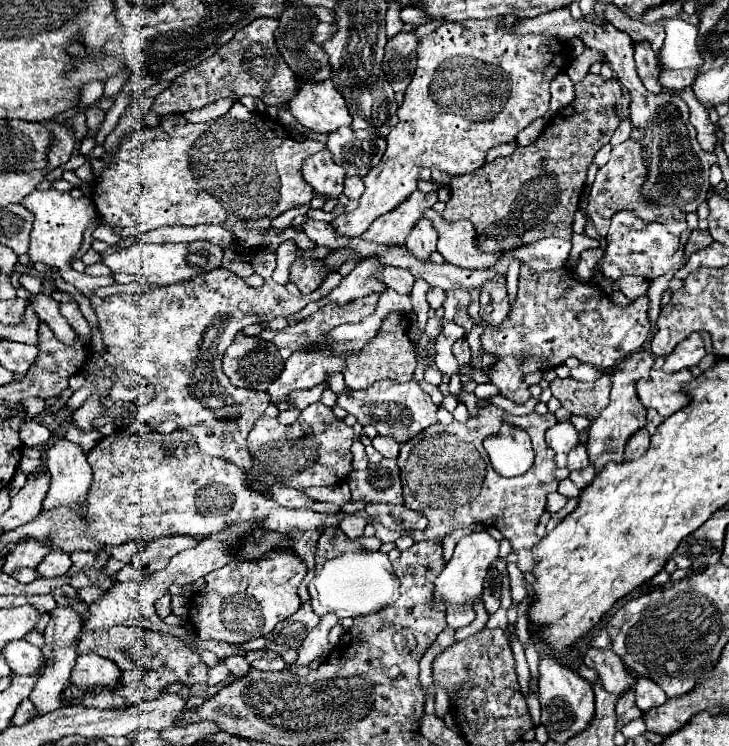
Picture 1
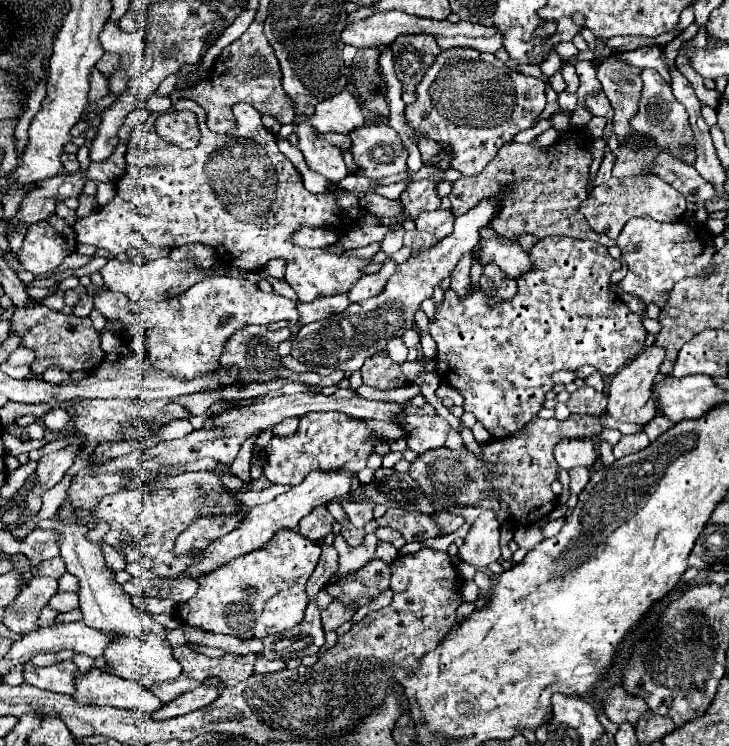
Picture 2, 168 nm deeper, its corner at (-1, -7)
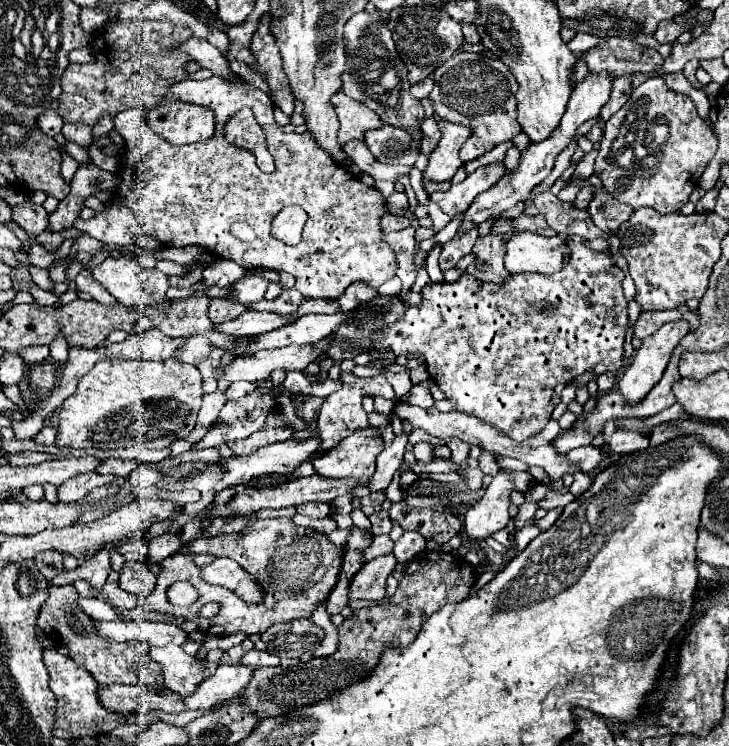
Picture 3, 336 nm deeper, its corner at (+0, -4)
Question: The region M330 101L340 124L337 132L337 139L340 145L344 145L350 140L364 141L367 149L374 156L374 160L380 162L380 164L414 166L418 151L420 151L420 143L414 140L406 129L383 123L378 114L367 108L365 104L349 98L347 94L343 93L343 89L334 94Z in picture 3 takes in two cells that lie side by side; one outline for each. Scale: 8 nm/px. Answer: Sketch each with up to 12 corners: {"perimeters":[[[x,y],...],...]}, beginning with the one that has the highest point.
{"perimeters":[[[340,92],[331,98],[340,145],[383,127],[365,104]],[[389,124],[363,141],[384,165],[413,167],[420,143]]]}

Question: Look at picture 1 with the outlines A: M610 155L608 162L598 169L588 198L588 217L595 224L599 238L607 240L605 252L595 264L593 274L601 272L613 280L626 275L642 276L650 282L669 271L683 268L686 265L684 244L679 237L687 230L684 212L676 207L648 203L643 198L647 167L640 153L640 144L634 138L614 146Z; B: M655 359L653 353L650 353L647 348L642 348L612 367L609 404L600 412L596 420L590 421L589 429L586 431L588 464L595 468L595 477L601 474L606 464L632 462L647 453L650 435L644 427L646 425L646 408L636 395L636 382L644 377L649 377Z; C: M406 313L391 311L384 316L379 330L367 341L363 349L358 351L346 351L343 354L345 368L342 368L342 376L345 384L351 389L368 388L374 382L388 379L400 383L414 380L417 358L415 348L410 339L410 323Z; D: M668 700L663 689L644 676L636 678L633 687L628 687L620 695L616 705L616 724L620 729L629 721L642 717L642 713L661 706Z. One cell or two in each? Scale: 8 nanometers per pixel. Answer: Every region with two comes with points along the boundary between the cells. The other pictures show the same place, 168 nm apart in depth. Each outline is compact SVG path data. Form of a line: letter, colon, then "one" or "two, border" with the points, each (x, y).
A: two, border (678, 237), (661, 223), (647, 221), (631, 211), (621, 210), (610, 220), (605, 238)
B: two, border (643, 427), (626, 443), (623, 451), (625, 460)
C: one
D: two, border (633, 687), (635, 704), (641, 713)

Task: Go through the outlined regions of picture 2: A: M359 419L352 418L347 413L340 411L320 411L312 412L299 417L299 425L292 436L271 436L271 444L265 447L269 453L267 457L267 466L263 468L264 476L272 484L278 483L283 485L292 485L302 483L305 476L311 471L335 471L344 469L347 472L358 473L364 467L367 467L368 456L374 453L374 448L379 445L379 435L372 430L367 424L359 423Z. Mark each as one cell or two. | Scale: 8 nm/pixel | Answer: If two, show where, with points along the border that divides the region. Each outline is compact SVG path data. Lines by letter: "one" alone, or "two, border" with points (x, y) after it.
A: one

